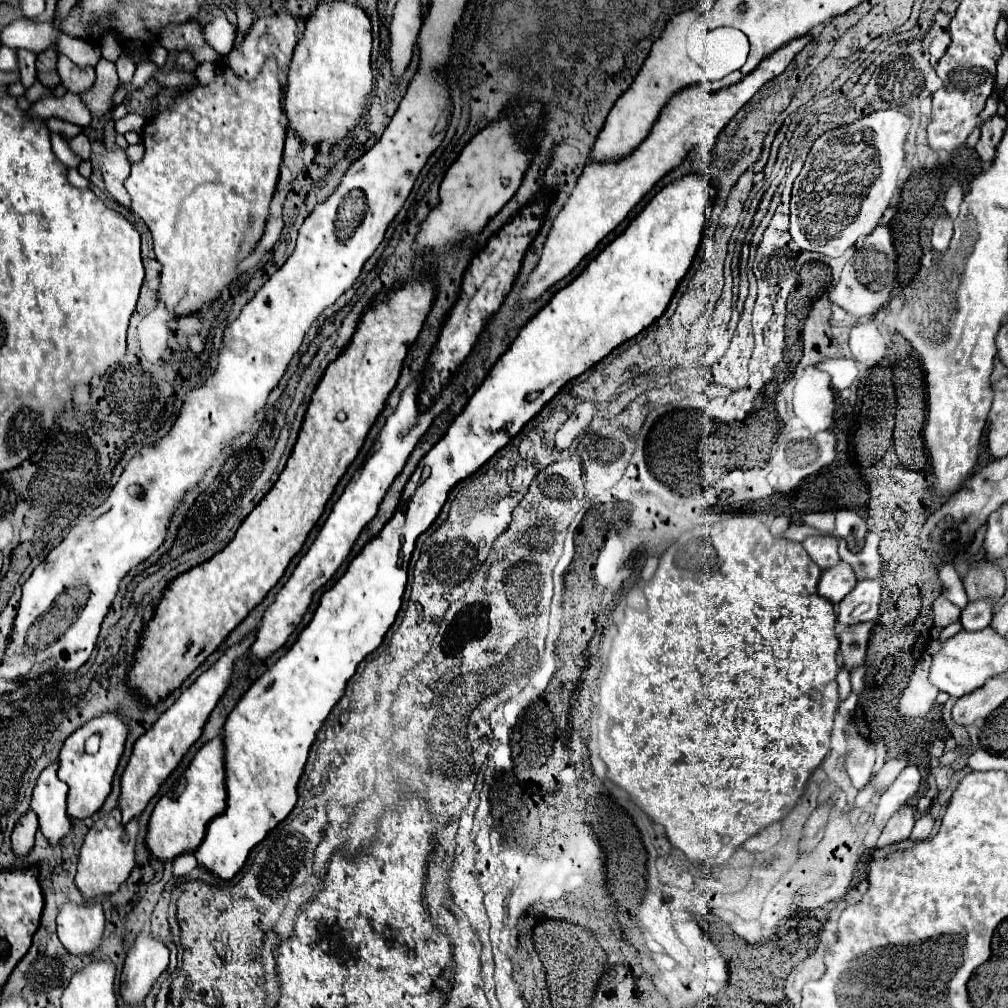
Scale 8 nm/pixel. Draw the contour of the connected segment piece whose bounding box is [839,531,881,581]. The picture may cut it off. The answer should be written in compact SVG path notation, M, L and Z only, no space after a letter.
M869 531L865 543L859 551L851 551L845 539L839 539L839 557L849 563L857 575L857 579L875 579L881 569L881 555L879 555L879 537L877 533Z

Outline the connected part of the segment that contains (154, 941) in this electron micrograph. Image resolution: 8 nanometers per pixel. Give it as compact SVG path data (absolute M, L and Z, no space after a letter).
M141 931L125 959L125 967L121 973L121 997L127 1003L141 1003L155 979L169 965L169 949L167 945L151 935L149 931Z

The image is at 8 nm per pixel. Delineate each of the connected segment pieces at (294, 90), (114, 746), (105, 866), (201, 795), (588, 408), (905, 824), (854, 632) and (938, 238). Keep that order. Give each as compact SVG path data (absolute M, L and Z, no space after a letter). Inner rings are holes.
M327 1L307 17L301 41L295 47L285 93L289 129L305 143L337 143L361 117L373 87L371 21L365 11L347 1Z
M105 711L97 719L87 721L83 727L79 727L65 741L65 745L61 749L61 755L59 755L57 775L59 775L61 781L65 781L69 785L69 795L67 795L67 813L69 813L69 817L83 819L87 815L93 815L103 805L103 801L111 793L113 775L115 775L119 759L123 755L129 731L131 731L129 721L127 721L123 711L117 711L117 713L115 711ZM95 733L101 737L101 747L99 747L97 753L89 755L89 753L85 753L85 739L89 735L95 735Z
M115 807L113 811L105 813L91 831L85 835L81 855L79 855L79 867L75 875L75 883L85 899L97 897L97 895L109 895L119 889L119 885L127 879L127 875L135 867L135 843L139 835L139 819L131 819L127 825L121 823L121 809Z
M221 735L207 741L197 751L191 765L183 773L183 779L183 789L161 797L149 819L147 847L151 847L151 851L155 851L159 859L175 859L181 853L195 851L205 837L209 821L225 811L225 743Z
M583 401L581 405L577 405L573 415L557 431L557 437L555 437L557 449L567 449L571 445L571 441L591 423L595 411L597 411L597 405L593 401Z
M903 807L903 811L899 811L888 821L877 841L877 847L887 847L905 841L910 837L913 823L915 823L913 811L909 807Z
M873 621L869 623L857 623L851 627L845 627L839 635L839 655L841 655L841 669L847 669L849 673L857 667L865 665L865 651L867 641L871 635L871 629L875 627Z
M941 217L933 225L931 233L931 245L935 251L945 251L949 247L949 241L953 237L953 219L951 217Z

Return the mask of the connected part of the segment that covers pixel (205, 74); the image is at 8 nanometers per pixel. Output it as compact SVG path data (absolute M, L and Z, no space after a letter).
M202 63L195 70L195 75L200 84L209 84L211 83L216 75L216 66L214 63Z

